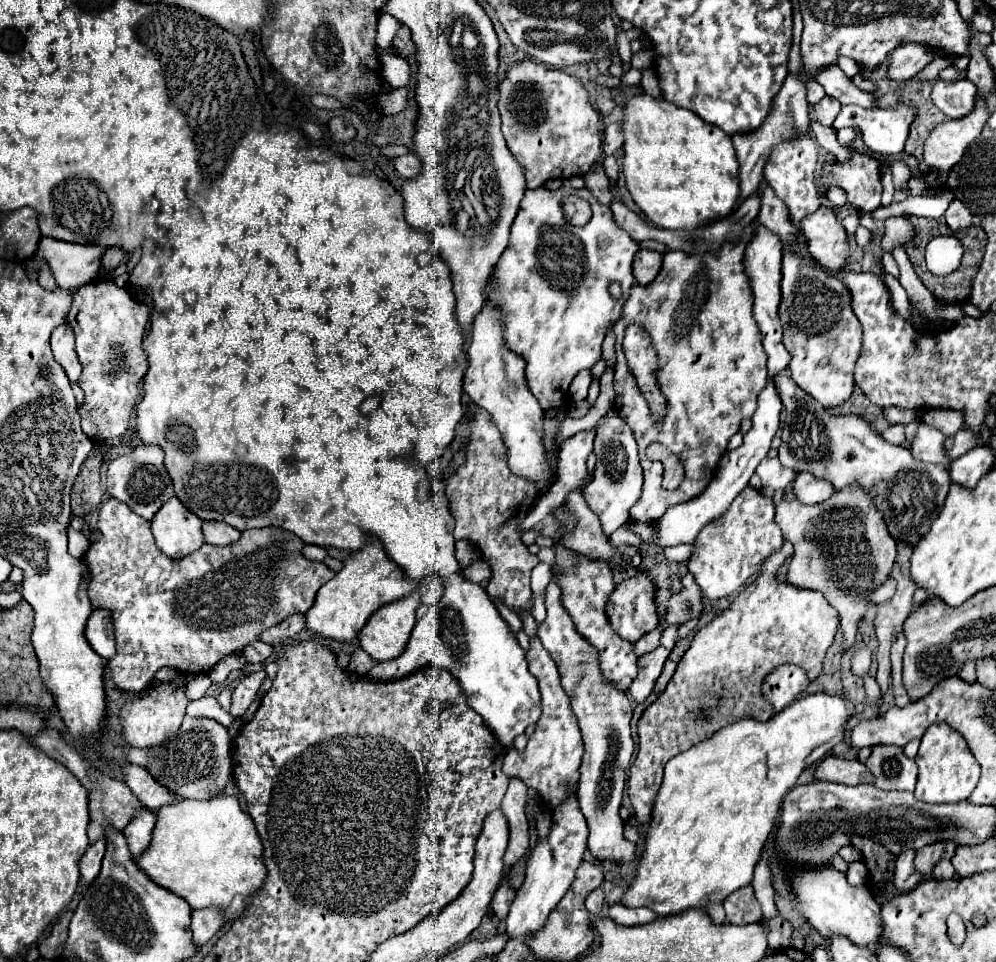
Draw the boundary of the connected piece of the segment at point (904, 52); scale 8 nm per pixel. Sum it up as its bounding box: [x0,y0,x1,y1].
[886,45,934,81]

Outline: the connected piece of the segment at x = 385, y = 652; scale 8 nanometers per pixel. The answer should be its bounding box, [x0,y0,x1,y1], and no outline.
[358,575,438,661]

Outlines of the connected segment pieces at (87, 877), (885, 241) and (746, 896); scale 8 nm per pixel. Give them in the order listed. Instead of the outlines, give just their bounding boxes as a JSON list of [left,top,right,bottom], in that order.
[[80,839,106,883],[882,213,914,251],[724,885,762,925]]

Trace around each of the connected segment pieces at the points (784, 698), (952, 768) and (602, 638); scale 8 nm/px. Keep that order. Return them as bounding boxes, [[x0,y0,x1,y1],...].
[[764,665,808,711],[914,723,980,803],[552,541,638,691]]

